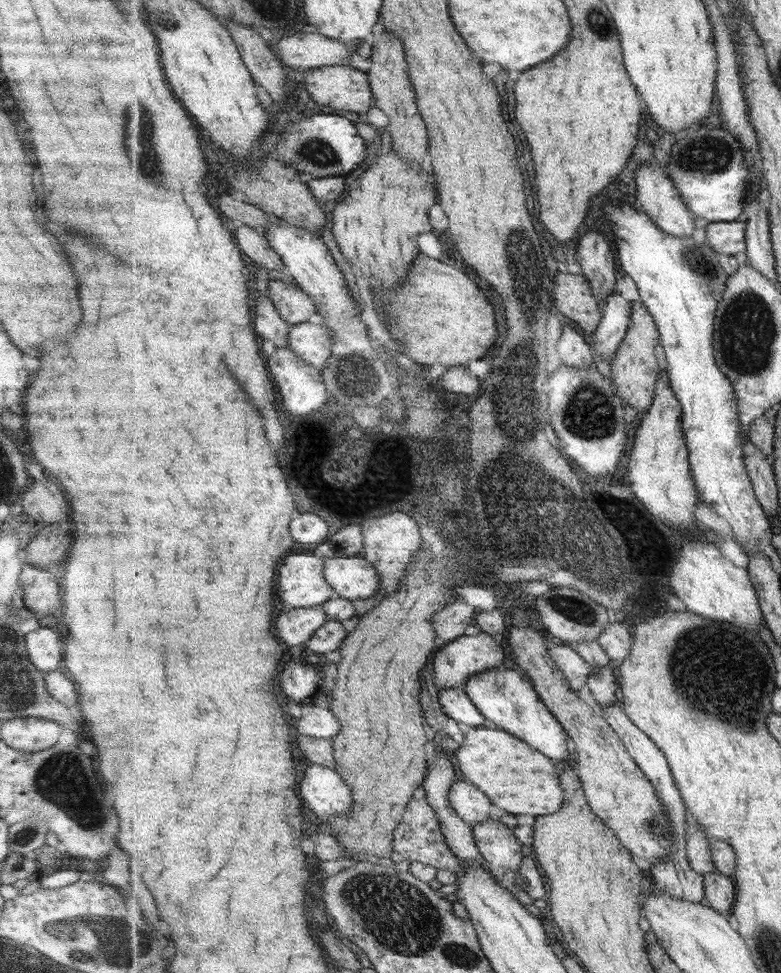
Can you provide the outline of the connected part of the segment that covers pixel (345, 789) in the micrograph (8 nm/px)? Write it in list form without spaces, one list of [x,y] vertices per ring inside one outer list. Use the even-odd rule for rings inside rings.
[[[321,765],[303,769],[298,790],[308,808],[324,823],[337,815],[348,815],[353,791],[337,770]]]

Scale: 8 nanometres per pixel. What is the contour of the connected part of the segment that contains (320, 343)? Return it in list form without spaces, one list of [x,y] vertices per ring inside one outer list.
[[[311,322],[292,325],[288,346],[305,362],[322,371],[332,355],[333,332],[326,325]]]

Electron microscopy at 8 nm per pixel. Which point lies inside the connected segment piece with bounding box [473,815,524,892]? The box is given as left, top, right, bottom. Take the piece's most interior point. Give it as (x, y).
(498, 844)

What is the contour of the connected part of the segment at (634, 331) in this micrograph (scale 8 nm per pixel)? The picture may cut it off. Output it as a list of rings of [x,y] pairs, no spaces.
[[[635,301],[632,304],[632,313],[625,340],[617,351],[616,360],[611,362],[614,384],[625,404],[635,412],[647,412],[651,408],[655,399],[657,380],[660,374],[667,370],[661,364],[661,360],[657,358],[659,339],[660,332],[653,315],[642,301]]]

